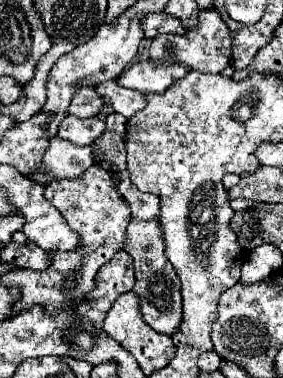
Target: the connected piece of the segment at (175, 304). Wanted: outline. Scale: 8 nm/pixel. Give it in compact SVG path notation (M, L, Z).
M124 170L120 174L118 192L126 198L132 210L132 220L128 224L128 240L124 250L134 258L134 270L136 270L136 286L134 292L140 298L140 310L144 314L144 320L160 334L172 336L172 332L178 332L182 322L182 296L180 296L180 280L172 264L168 262L164 254L164 242L160 240L160 198L154 194L140 192L132 182L130 174Z

